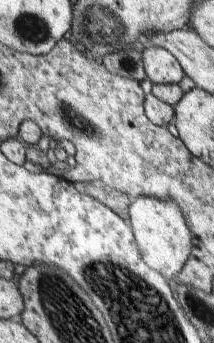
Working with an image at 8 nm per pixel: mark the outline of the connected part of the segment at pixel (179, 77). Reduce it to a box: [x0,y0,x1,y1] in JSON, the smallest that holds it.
[143,47,185,84]

